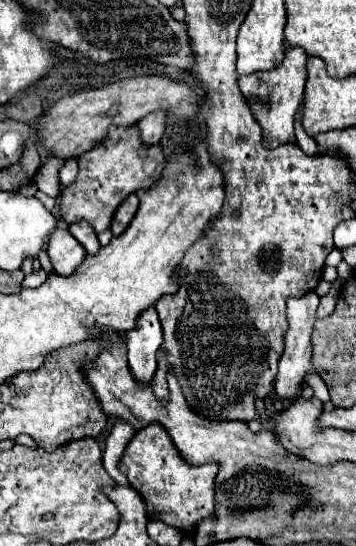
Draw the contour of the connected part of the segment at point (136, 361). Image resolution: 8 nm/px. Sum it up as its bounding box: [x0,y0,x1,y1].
[127,308,163,386]

